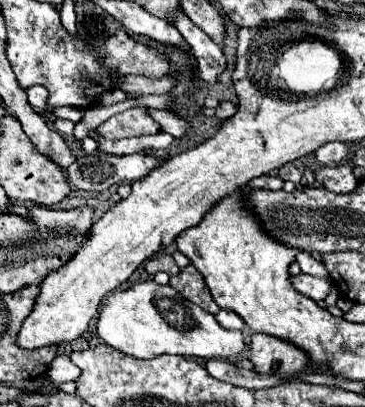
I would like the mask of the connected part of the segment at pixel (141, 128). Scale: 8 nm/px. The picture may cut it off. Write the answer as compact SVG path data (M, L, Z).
M133 107L129 111L123 111L111 119L107 119L105 123L101 123L97 127L97 133L105 139L125 139L125 137L141 137L141 135L153 135L157 133L159 123L153 121L145 107Z

